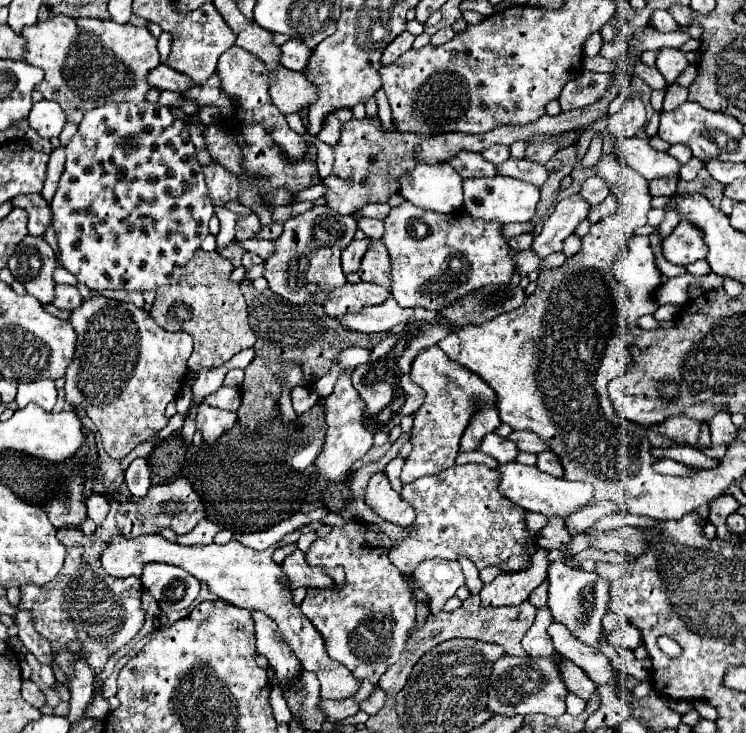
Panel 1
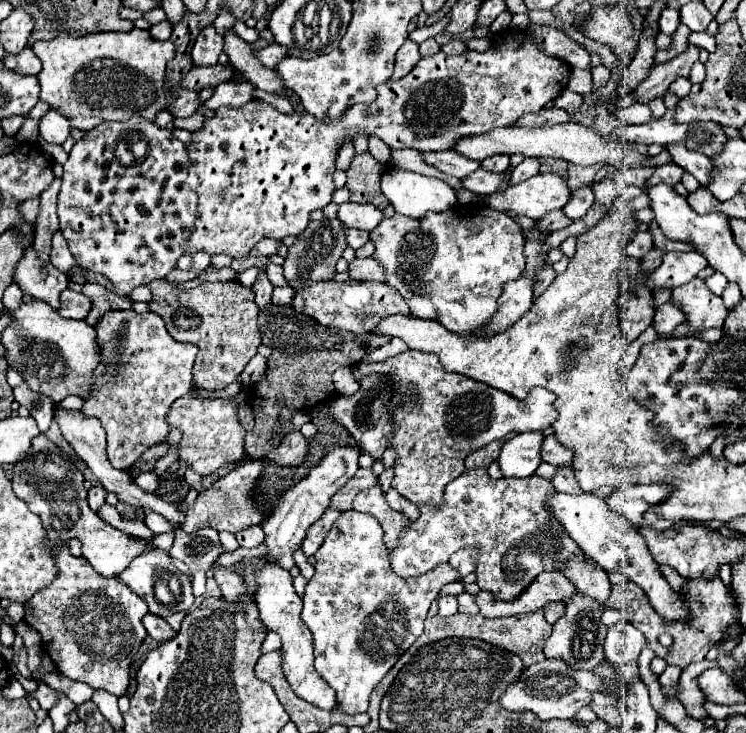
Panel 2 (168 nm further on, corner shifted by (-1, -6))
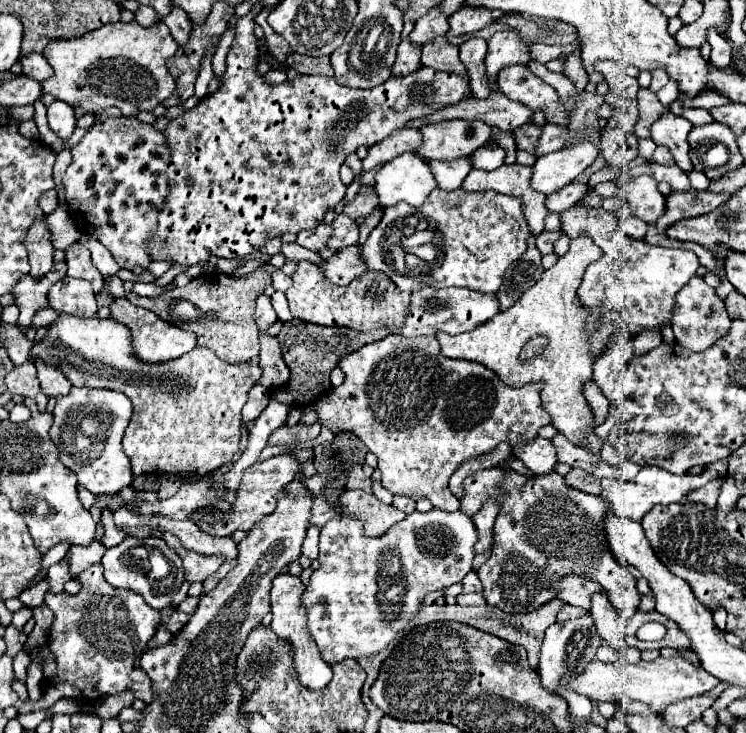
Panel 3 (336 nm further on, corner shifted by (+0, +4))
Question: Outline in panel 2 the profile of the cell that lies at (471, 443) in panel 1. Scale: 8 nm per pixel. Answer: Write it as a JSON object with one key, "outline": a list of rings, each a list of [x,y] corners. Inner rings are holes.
{"outline":[[[505,436],[505,438],[501,438],[501,440],[495,440],[495,442],[491,442],[489,446],[483,446],[483,448],[477,448],[477,450],[473,450],[467,458],[465,458],[465,466],[467,468],[473,468],[473,466],[481,466],[481,468],[487,468],[491,462],[495,462],[497,460],[497,454],[499,454],[499,450],[501,450],[501,446],[507,442],[509,438]]]}

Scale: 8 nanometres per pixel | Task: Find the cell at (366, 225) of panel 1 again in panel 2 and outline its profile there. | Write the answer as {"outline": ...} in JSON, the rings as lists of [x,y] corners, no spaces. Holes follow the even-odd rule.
{"outline":[[[349,228],[347,230],[347,244],[353,246],[355,250],[365,244],[369,240],[369,232],[363,232],[363,230],[355,230],[355,228]]]}

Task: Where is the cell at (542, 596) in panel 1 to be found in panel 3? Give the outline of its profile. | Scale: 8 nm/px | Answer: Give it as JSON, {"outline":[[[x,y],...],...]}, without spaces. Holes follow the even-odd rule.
{"outline":[[[566,604],[566,606],[562,608],[562,612],[558,614],[558,622],[566,622],[566,620],[580,618],[580,616],[586,616],[586,614],[588,614],[586,610],[582,610],[582,608],[576,608],[576,606],[570,606],[570,604]]]}

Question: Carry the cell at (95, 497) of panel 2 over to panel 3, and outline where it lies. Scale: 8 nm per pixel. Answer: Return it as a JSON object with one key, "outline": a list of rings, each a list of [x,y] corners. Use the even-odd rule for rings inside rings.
{"outline":[[[72,388],[66,396],[58,396],[54,408],[54,424],[50,428],[50,438],[56,440],[60,462],[78,476],[78,484],[90,490],[92,494],[118,494],[124,486],[132,482],[130,458],[122,450],[122,436],[132,416],[132,402],[128,396],[112,390],[96,388]]]}

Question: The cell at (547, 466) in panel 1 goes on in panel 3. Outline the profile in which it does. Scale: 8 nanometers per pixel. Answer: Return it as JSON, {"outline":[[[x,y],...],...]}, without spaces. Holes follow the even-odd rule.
{"outline":[[[574,468],[568,476],[566,476],[566,484],[572,486],[572,488],[578,488],[582,492],[588,492],[588,494],[594,494],[598,496],[602,492],[602,486],[600,486],[600,480],[580,468]]]}

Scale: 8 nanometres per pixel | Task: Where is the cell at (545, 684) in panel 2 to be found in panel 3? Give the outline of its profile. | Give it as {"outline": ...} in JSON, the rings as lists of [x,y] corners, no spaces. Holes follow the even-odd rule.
{"outline":[[[660,656],[652,662],[642,660],[636,666],[624,664],[624,662],[604,664],[604,662],[594,660],[594,664],[588,664],[586,672],[582,672],[580,676],[576,676],[572,680],[564,680],[564,684],[568,684],[570,688],[576,688],[576,692],[584,692],[584,696],[588,696],[594,702],[598,702],[598,700],[600,702],[640,700],[640,702],[648,704],[652,710],[660,712],[672,702],[678,702],[678,700],[690,698],[690,696],[698,696],[698,694],[712,690],[718,684],[718,680],[716,680],[716,676],[704,672],[704,668],[696,670],[684,658]]]}

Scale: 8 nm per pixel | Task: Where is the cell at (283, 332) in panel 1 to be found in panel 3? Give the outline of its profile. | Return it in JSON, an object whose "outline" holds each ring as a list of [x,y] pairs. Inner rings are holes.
{"outline":[[[290,320],[284,324],[284,328],[278,334],[280,346],[284,360],[290,368],[290,380],[272,390],[272,396],[284,404],[302,404],[302,406],[312,406],[322,394],[326,394],[332,384],[330,384],[330,372],[338,366],[338,362],[346,356],[356,352],[358,348],[376,342],[390,332],[386,328],[382,330],[372,330],[372,332],[356,332],[348,328],[328,328],[328,326],[318,326],[318,324],[308,324],[302,320]]]}

